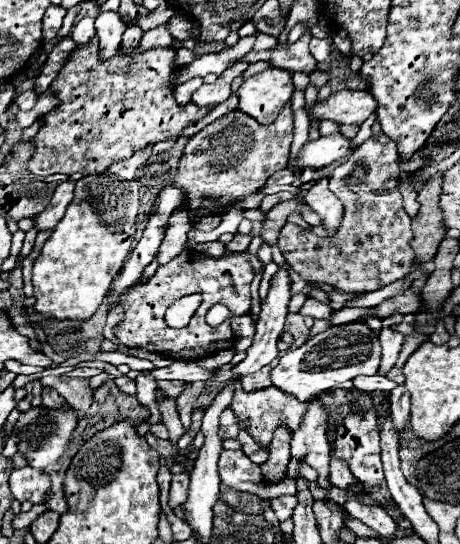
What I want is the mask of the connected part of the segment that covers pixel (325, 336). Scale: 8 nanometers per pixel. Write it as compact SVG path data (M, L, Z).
M350 322L342 326L330 326L326 332L316 334L312 340L296 350L288 350L280 356L278 364L270 370L272 386L294 396L300 402L308 402L312 396L326 392L332 386L352 380L358 374L376 374L380 368L380 340L364 322Z

